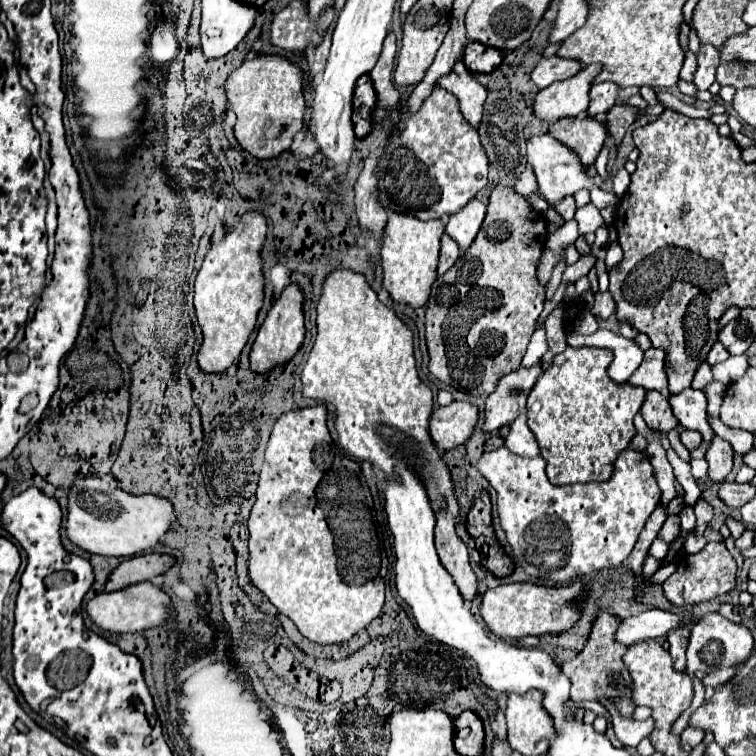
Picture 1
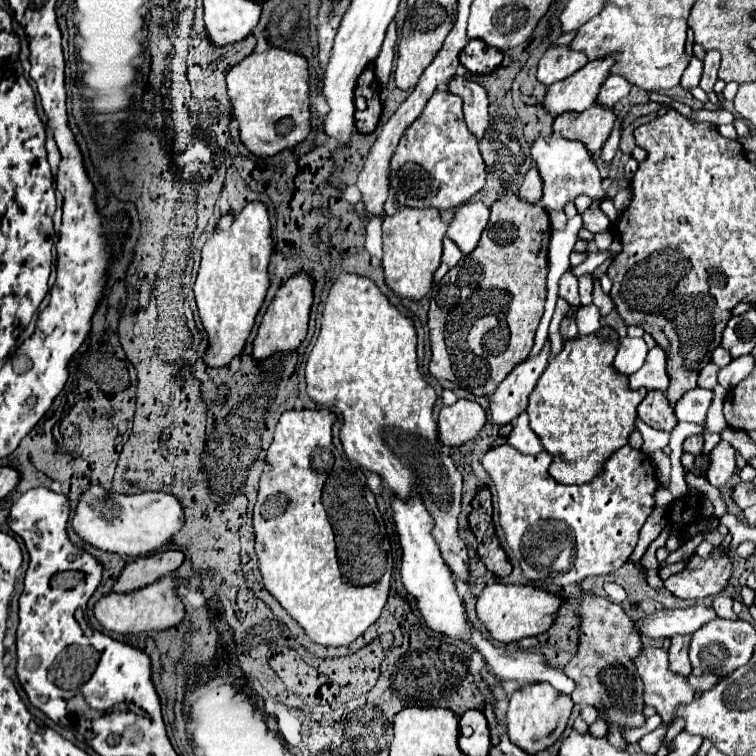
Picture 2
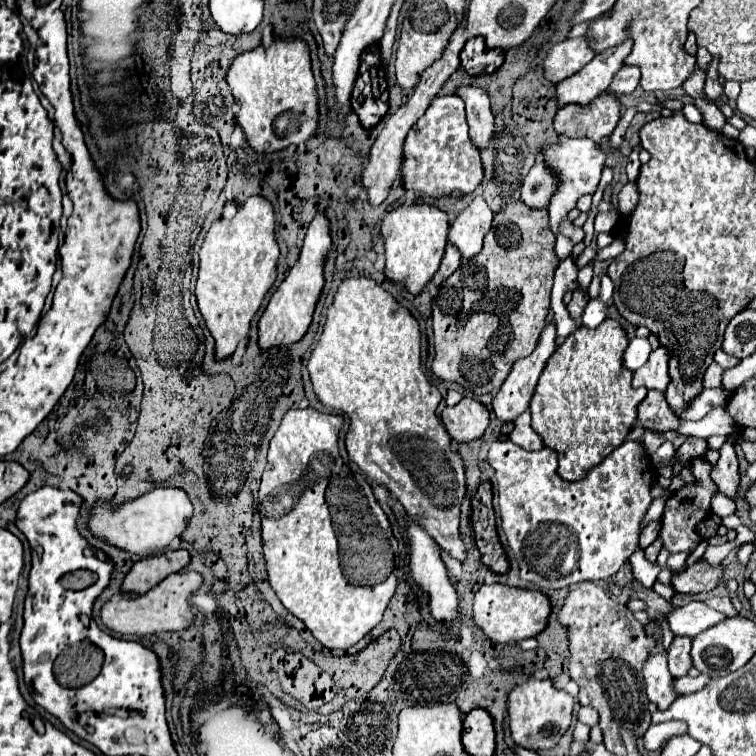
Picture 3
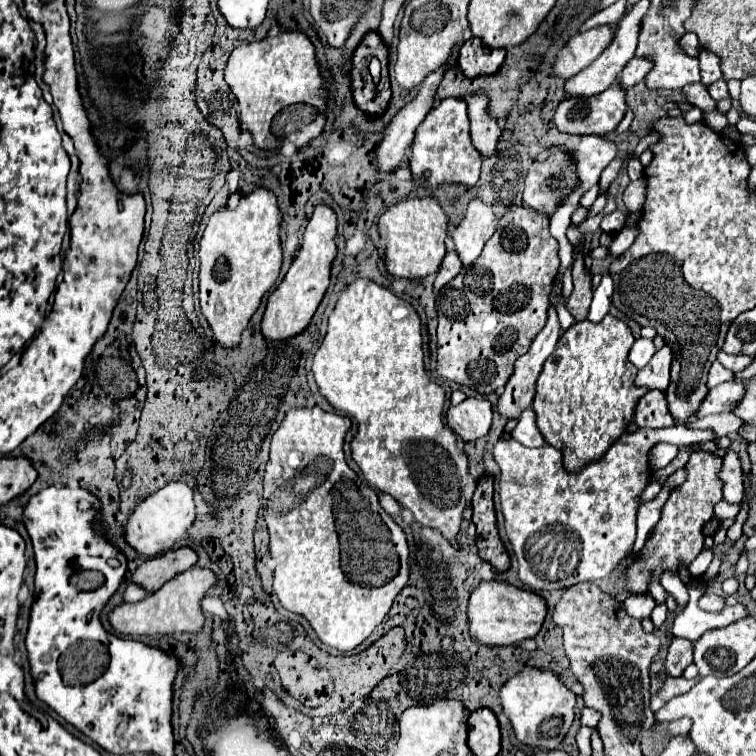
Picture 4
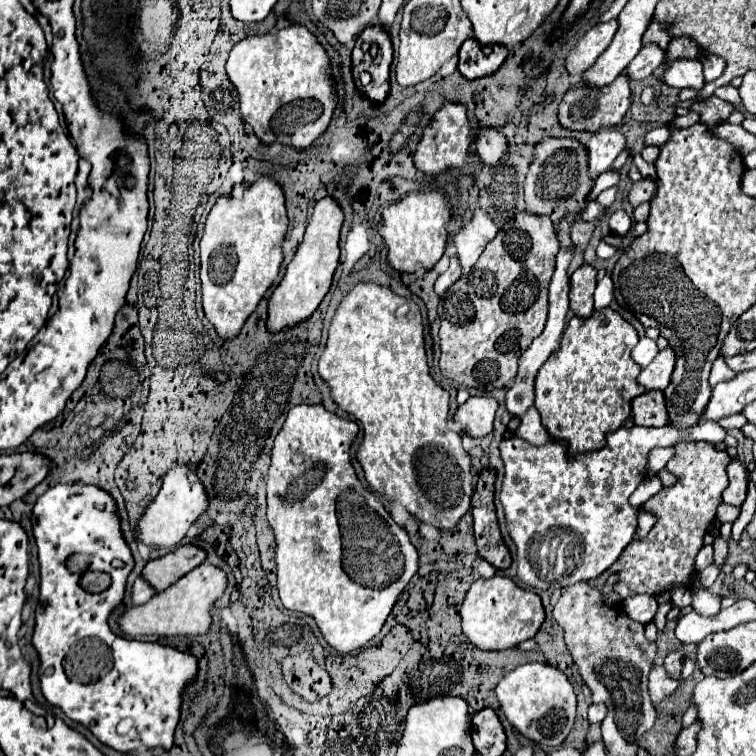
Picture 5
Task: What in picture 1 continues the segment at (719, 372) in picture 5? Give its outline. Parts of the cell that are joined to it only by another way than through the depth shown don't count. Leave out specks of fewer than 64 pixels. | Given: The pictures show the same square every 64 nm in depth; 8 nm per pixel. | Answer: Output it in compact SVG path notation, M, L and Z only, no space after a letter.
M702 362L700 368L696 368L696 376L692 378L692 388L694 390L702 390L708 382L712 382L712 372L710 372L710 364L708 362Z

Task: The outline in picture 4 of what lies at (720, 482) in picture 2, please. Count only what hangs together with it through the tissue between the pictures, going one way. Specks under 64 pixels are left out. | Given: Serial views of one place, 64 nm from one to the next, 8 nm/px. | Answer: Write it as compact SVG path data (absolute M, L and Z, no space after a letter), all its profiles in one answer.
M728 448L722 460L724 464L720 468L720 480L724 484L722 488L724 500L732 504L740 504L744 498L744 476L740 468L740 458L732 448Z

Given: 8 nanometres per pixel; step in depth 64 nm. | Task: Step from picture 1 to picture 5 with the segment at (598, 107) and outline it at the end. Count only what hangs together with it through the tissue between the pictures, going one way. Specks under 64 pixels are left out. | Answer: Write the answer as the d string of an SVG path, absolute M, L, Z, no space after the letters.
M652 44L644 46L640 50L640 54L628 64L628 68L624 70L624 74L630 78L630 80L644 80L648 78L662 62L664 58L664 52Z

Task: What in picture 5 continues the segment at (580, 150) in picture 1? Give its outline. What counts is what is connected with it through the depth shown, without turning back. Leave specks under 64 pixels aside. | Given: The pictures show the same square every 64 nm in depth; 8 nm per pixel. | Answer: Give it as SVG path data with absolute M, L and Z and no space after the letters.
M620 74L620 78L616 78L608 88L590 90L590 88L582 88L580 84L572 86L558 106L558 122L566 130L596 132L606 126L618 126L624 114L628 112L628 108L630 108L630 82L624 74Z

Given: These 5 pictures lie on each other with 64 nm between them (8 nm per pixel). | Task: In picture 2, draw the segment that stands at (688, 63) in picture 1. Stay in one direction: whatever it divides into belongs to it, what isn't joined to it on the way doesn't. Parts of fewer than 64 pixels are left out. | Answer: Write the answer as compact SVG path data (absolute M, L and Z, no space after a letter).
M693 56L682 75L680 86L687 90L690 90L692 87L698 86L702 72L703 62Z

